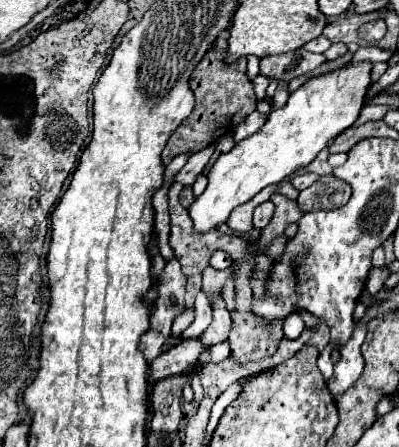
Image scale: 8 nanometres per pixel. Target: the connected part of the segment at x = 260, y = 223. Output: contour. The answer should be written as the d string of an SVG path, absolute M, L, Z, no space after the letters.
M271 200L259 204L259 206L255 208L255 212L253 212L253 226L255 226L255 228L265 228L265 226L271 222L271 218L273 218L273 212L275 212L273 208L275 208L275 206L273 206Z

